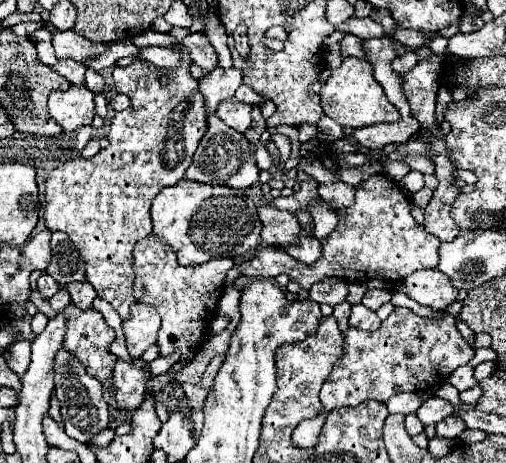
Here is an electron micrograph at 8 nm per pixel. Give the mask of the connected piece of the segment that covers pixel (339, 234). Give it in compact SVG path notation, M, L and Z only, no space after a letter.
M374 174L356 186L356 200L348 208L348 216L340 220L330 238L322 242L322 256L316 264L304 266L302 262L292 260L292 256L282 248L264 246L250 262L234 266L226 276L226 284L238 278L238 274L252 278L274 278L278 274L288 274L290 280L296 280L304 290L310 290L314 282L320 282L328 276L350 282L366 282L372 278L398 282L416 270L436 268L440 240L430 236L424 226L412 218L410 210L412 202L402 190L398 190L398 184L384 174Z

